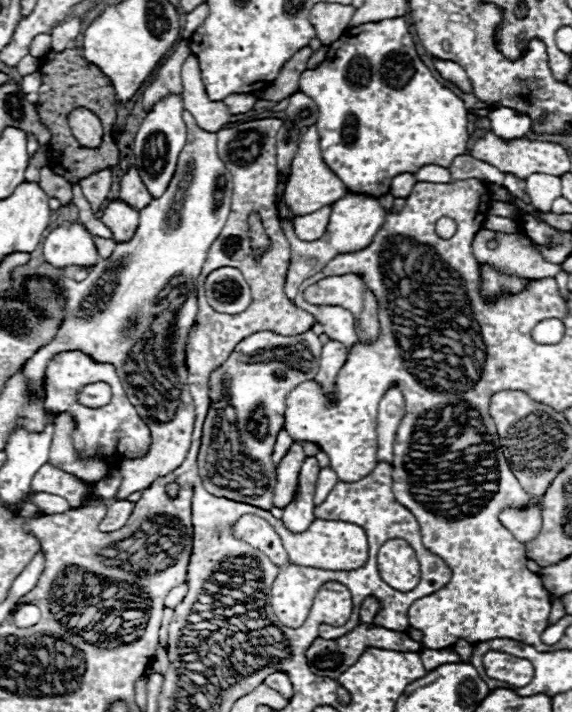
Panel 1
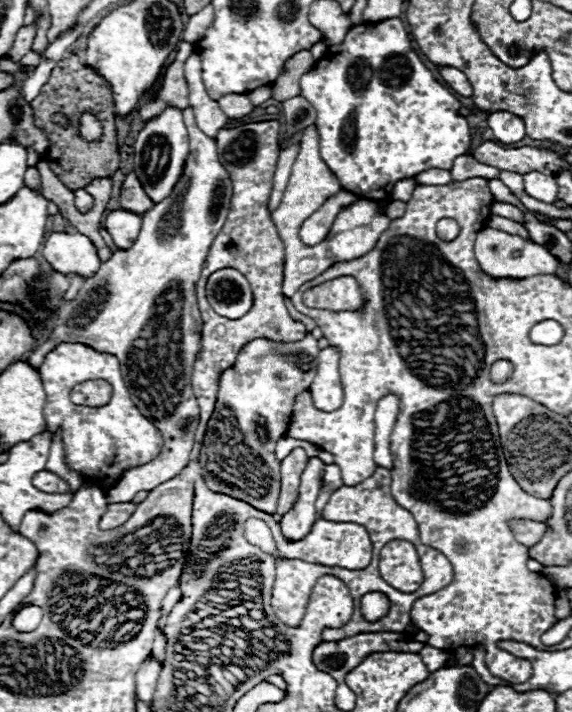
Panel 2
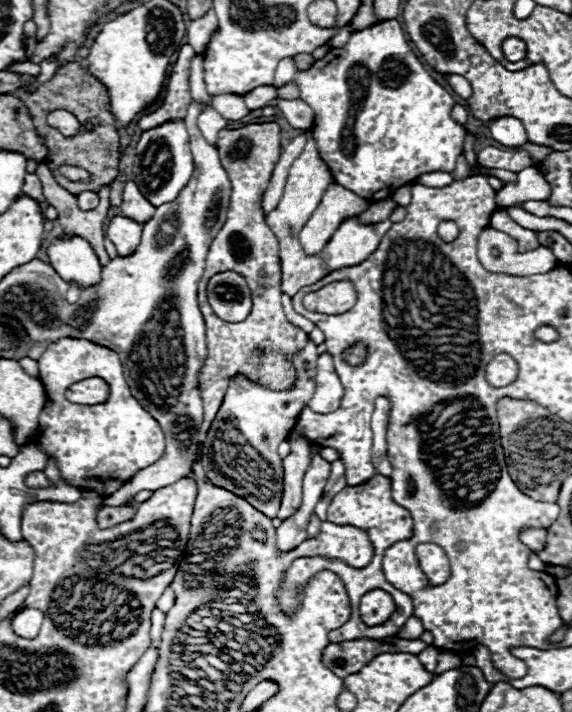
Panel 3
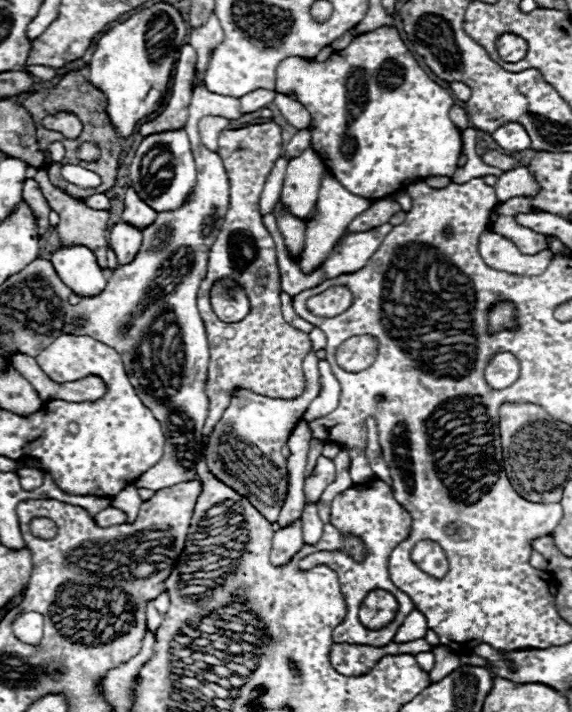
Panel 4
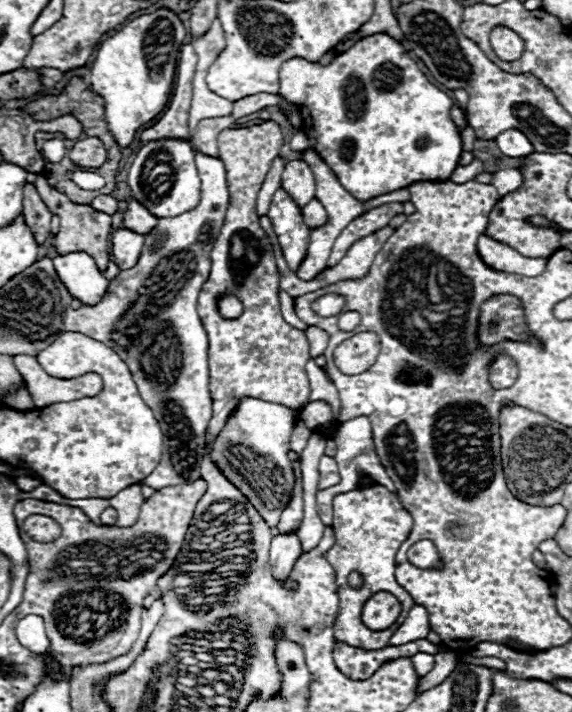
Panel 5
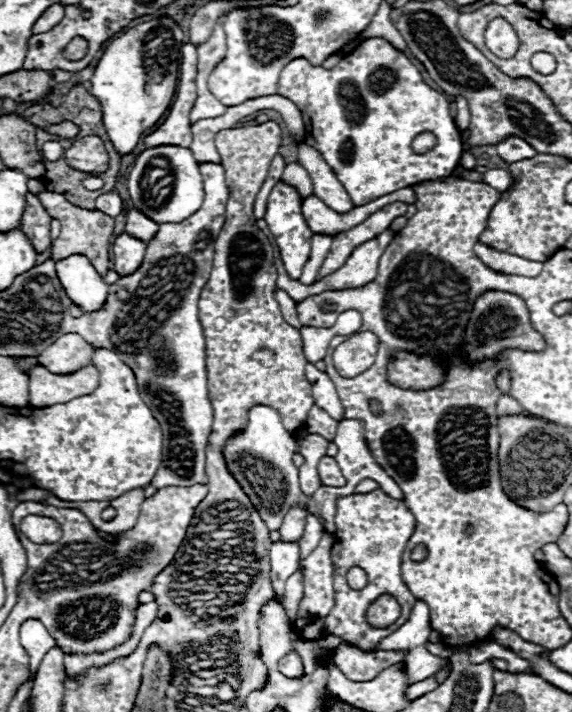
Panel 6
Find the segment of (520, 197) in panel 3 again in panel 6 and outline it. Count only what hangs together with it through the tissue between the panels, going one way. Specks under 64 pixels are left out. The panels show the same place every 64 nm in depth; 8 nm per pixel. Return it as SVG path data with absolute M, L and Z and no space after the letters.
M491 169L483 173L482 182L487 183L499 192L506 191L506 188L512 186L514 180L507 169Z

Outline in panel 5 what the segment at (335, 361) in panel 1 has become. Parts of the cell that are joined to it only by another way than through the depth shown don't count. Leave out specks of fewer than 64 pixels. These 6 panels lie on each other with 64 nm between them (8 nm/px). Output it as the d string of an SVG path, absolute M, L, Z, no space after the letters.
M310 402L304 412L302 412L302 420L310 430L318 430L320 426L328 426L332 420L332 412L330 406L324 402Z

